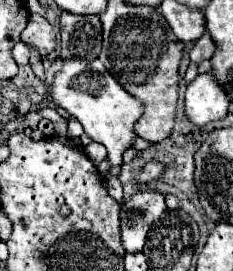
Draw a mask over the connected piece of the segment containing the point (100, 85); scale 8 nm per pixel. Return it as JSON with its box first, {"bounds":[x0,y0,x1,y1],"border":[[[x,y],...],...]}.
{"bounds":[50,58,142,166],"border":[[[96,58],[92,62],[88,60],[66,60],[62,66],[62,72],[56,74],[54,84],[50,86],[50,94],[54,98],[54,102],[64,108],[70,116],[76,116],[78,122],[84,126],[84,132],[98,144],[104,144],[108,150],[108,160],[112,166],[120,166],[122,164],[122,154],[134,144],[136,140],[136,130],[134,124],[138,122],[138,118],[142,116],[142,102],[138,102],[138,98],[134,98],[132,94],[128,94],[116,80],[114,76],[104,68],[104,64]]]}

